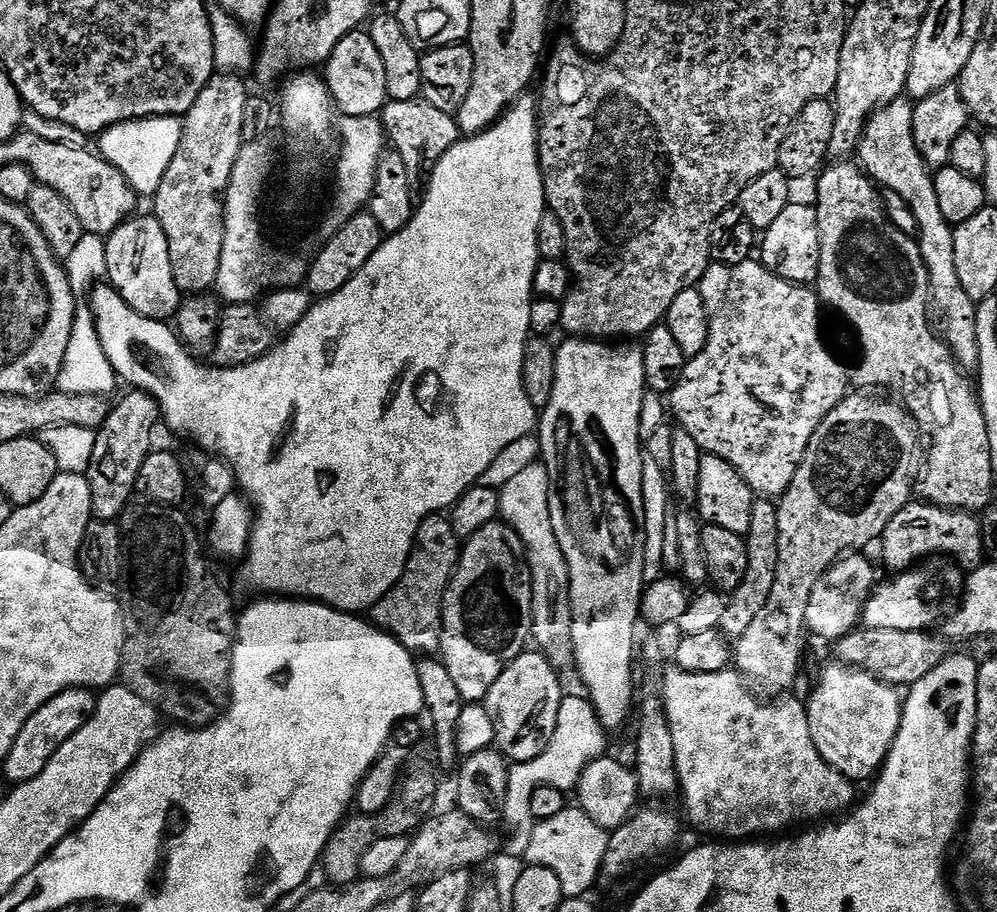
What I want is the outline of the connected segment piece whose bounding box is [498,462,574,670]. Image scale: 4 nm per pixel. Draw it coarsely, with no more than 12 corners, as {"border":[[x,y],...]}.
{"border":[[548,471],[504,483],[498,512],[524,543],[530,636],[557,669],[573,663],[568,567],[548,510]]}

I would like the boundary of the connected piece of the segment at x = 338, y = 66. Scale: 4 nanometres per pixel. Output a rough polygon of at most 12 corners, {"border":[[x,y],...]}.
{"border":[[364,30],[323,65],[344,116],[376,116],[389,101],[382,54]]}

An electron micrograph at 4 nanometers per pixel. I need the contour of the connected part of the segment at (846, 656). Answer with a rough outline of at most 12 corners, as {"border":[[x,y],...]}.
{"border":[[867,626],[835,659],[884,684],[911,686],[950,654],[931,631]]}

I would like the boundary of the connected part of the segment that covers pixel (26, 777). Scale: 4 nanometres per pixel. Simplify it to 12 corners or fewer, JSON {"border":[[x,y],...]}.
{"border":[[67,688],[22,726],[2,761],[9,785],[46,770],[96,709],[93,689]]}

